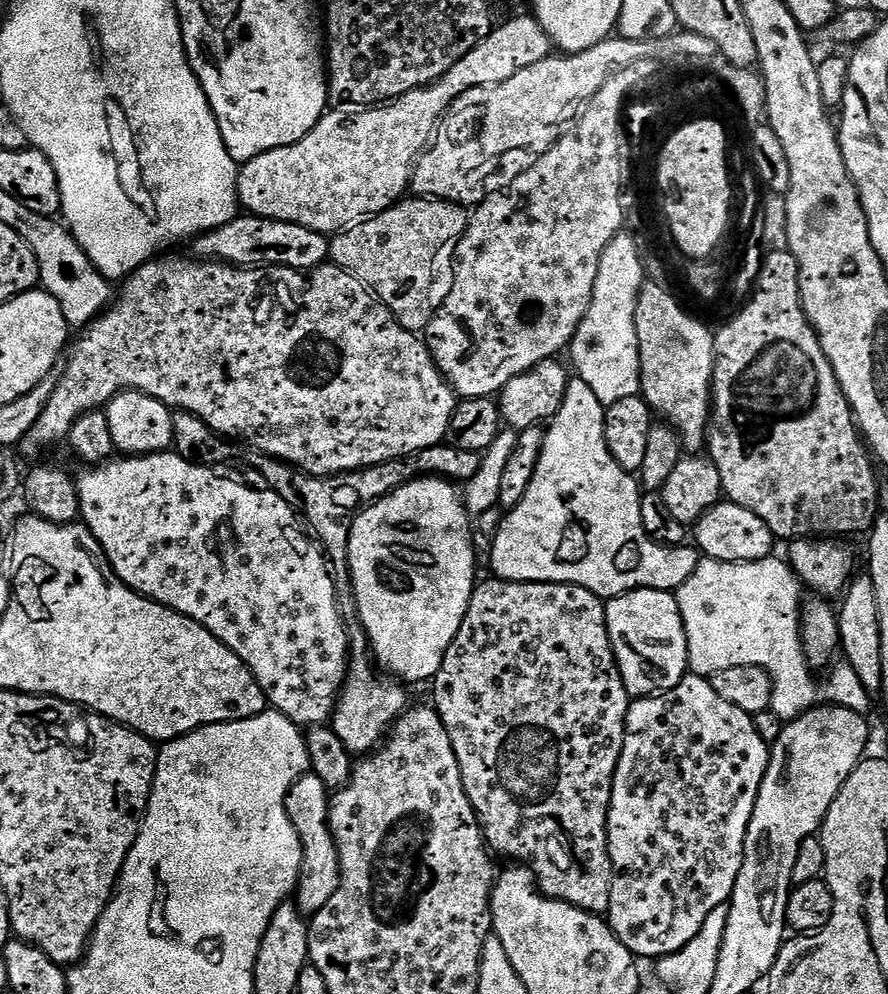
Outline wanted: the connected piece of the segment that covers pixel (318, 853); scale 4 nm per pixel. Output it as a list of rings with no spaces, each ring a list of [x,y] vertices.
[[[305,774],[294,781],[286,798],[288,816],[294,822],[304,847],[300,877],[296,879],[294,889],[295,903],[304,910],[315,910],[326,906],[326,902],[334,898],[334,890],[338,888],[340,881],[340,859],[328,825],[329,803],[330,789],[324,784],[322,778],[313,774]]]

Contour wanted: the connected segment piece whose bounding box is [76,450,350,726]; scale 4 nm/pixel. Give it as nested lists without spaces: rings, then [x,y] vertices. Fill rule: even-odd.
[[[172,450],[167,452],[154,452],[151,456],[124,456],[123,458],[113,458],[99,466],[88,466],[83,470],[85,471],[84,473],[79,473],[79,475],[76,476],[76,489],[80,495],[80,514],[82,522],[92,531],[94,538],[98,538],[98,542],[110,562],[110,566],[116,572],[116,577],[128,588],[133,588],[133,590],[139,592],[140,595],[147,596],[150,600],[157,600],[159,604],[164,604],[167,608],[173,608],[175,612],[180,612],[183,616],[190,617],[191,620],[197,620],[206,630],[210,630],[210,634],[214,634],[214,638],[218,638],[230,651],[234,654],[238,654],[238,658],[242,658],[244,664],[247,664],[250,671],[254,674],[258,686],[263,690],[264,697],[268,699],[269,705],[271,705],[275,711],[281,712],[286,718],[290,718],[298,726],[327,725],[329,721],[331,721],[332,711],[336,708],[336,698],[340,695],[340,688],[344,685],[344,675],[348,673],[348,650],[350,641],[348,641],[348,628],[344,625],[347,624],[346,618],[340,613],[340,607],[338,606],[338,598],[336,597],[334,582],[332,581],[332,569],[328,566],[323,548],[321,548],[319,543],[302,527],[302,520],[298,515],[297,509],[284,501],[276,492],[265,490],[263,487],[260,487],[261,489],[251,488],[250,485],[239,484],[238,481],[231,480],[228,476],[219,476],[219,474],[216,473],[217,469],[215,467],[205,466],[203,464],[191,464],[189,460],[177,456],[175,451]]]

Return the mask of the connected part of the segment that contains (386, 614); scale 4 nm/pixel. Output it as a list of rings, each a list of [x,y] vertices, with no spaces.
[[[438,476],[417,478],[410,481],[409,484],[402,485],[401,488],[396,488],[380,500],[367,505],[352,523],[350,546],[348,547],[348,569],[352,575],[352,589],[356,595],[355,615],[360,616],[360,624],[364,627],[365,634],[368,635],[369,642],[367,641],[367,643],[370,645],[370,652],[375,663],[379,667],[381,664],[384,667],[381,669],[395,679],[401,682],[409,682],[408,680],[428,682],[438,674],[438,670],[442,666],[442,658],[446,654],[446,650],[450,650],[450,642],[454,642],[454,638],[462,626],[462,618],[466,618],[468,603],[478,583],[476,548],[472,545],[472,536],[474,537],[474,520],[468,514],[457,485]]]

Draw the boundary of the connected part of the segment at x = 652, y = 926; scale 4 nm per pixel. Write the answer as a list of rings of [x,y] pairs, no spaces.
[[[689,674],[685,676],[681,684],[674,686],[668,692],[655,696],[642,696],[629,703],[624,731],[624,749],[614,774],[614,786],[608,811],[608,853],[614,875],[612,897],[606,919],[612,927],[612,933],[620,939],[622,946],[630,949],[633,956],[659,958],[682,950],[695,938],[698,930],[702,930],[710,910],[731,901],[732,891],[738,882],[738,874],[742,870],[746,830],[754,814],[754,806],[758,802],[758,790],[762,786],[762,778],[768,769],[769,755],[770,746],[762,738],[762,734],[758,734],[753,713],[738,710],[738,706],[726,702],[726,698],[722,698],[722,694],[714,690],[709,677]]]

